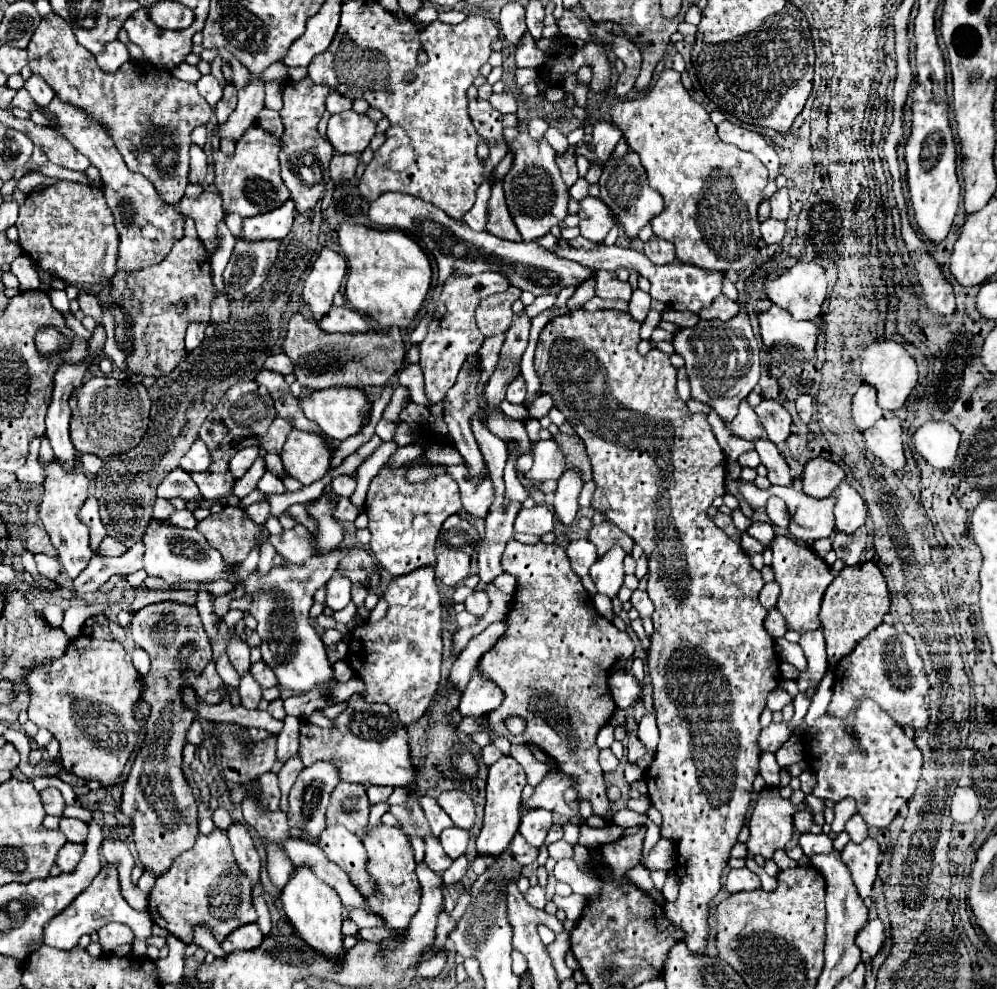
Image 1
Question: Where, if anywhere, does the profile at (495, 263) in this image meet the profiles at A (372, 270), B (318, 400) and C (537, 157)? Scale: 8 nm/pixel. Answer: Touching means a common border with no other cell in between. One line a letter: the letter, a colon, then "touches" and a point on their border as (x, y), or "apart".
A: touches (399, 230)
B: apart
C: touches (526, 241)

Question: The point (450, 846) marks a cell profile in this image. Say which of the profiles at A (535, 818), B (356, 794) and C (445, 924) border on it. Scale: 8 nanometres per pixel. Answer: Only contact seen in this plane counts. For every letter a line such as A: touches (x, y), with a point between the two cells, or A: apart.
A: apart
B: apart
C: apart

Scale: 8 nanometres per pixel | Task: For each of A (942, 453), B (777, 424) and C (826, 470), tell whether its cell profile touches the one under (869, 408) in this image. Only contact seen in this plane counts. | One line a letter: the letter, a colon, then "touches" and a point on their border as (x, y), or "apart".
A: apart
B: apart
C: apart

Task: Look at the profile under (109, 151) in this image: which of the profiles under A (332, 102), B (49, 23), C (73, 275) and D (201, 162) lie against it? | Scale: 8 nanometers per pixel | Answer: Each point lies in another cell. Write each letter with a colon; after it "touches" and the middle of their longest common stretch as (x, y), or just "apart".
A: apart
B: touches (117, 149)
C: touches (114, 226)
D: apart

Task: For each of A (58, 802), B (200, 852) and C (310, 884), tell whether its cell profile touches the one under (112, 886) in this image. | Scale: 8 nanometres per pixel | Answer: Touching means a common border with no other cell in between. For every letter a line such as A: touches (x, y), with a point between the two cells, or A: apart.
A: apart
B: touches (150, 916)
C: apart

